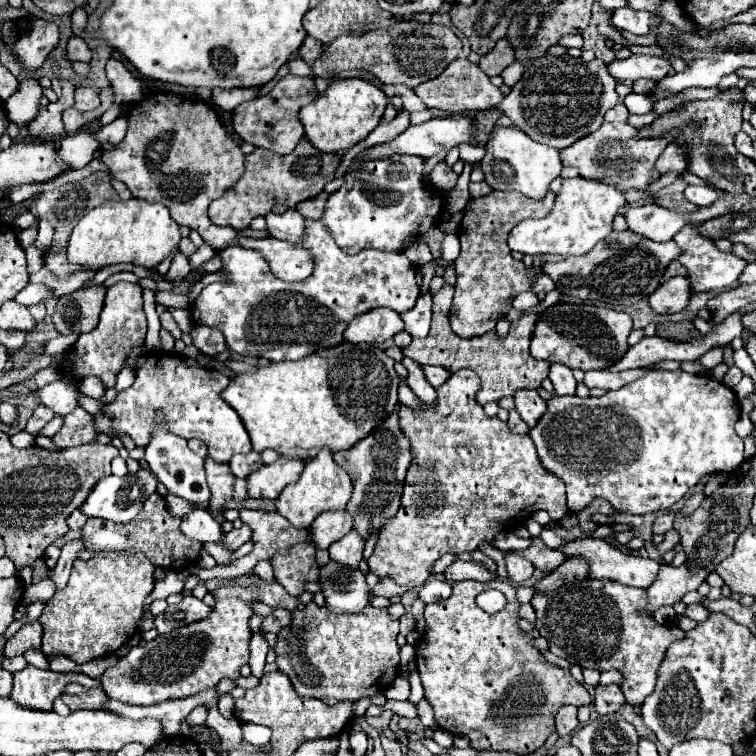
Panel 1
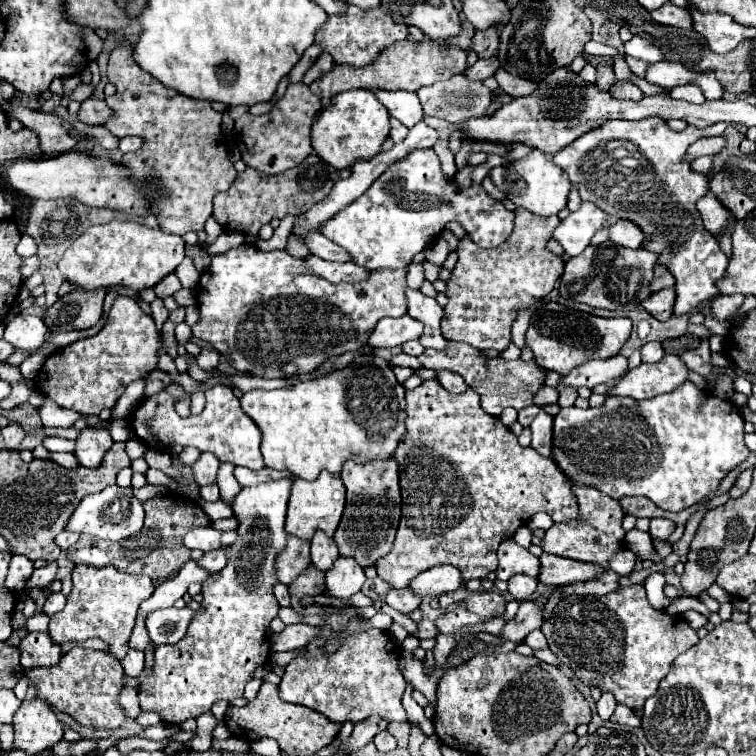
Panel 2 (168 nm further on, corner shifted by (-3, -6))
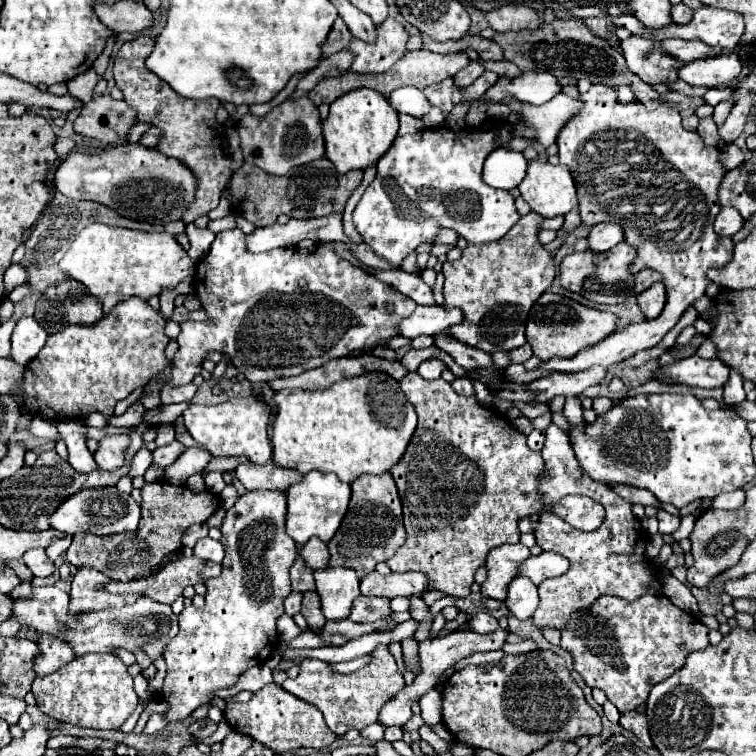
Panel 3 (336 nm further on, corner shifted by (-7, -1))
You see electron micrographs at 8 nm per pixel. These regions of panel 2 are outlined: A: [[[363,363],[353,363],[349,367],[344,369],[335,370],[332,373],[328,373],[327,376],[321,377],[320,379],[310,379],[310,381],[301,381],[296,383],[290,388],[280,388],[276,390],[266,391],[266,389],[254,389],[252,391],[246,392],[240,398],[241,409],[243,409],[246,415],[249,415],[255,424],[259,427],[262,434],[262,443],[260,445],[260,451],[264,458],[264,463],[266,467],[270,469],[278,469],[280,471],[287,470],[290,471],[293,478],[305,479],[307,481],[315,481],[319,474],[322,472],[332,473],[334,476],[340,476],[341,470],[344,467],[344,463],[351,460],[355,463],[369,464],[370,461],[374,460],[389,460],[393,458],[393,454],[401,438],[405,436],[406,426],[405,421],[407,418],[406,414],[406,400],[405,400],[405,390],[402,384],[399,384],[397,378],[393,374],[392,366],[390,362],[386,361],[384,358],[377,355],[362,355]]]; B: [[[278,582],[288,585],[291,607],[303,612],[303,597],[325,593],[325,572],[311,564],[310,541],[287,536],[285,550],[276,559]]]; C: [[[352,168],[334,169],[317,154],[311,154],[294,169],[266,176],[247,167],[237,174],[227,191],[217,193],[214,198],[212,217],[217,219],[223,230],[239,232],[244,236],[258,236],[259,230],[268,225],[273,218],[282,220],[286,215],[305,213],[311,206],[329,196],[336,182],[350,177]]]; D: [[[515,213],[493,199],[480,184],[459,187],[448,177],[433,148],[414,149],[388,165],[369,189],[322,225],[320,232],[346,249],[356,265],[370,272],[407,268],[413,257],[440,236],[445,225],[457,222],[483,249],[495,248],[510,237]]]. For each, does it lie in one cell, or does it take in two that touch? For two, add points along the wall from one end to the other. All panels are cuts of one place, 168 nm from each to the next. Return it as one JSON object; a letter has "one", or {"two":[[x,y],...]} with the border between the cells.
{"A":"one","B":{"two":[[310,563],[300,574],[288,586]]},"C":"one","D":"one"}

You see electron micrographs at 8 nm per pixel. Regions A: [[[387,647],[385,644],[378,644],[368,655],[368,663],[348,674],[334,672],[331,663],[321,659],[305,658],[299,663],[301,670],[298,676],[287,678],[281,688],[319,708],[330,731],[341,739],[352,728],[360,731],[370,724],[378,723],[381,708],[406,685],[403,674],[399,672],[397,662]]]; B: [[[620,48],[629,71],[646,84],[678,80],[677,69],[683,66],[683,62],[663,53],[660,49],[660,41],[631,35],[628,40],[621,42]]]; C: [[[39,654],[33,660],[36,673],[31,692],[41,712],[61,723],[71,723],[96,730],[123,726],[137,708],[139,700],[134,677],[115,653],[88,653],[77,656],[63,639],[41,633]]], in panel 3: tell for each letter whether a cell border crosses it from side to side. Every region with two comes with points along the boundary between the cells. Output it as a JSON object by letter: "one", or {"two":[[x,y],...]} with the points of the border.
{"A":"one","B":"one","C":{"two":[[76,655],[54,671],[44,675],[36,675]]}}

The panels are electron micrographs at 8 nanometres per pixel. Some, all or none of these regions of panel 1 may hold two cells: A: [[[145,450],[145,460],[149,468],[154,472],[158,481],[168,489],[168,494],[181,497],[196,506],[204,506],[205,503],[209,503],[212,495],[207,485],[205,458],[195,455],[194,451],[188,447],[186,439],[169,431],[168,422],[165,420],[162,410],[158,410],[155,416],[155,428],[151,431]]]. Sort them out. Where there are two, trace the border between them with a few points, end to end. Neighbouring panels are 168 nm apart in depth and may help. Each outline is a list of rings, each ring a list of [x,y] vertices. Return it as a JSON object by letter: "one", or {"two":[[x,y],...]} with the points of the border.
{"A":"one"}

